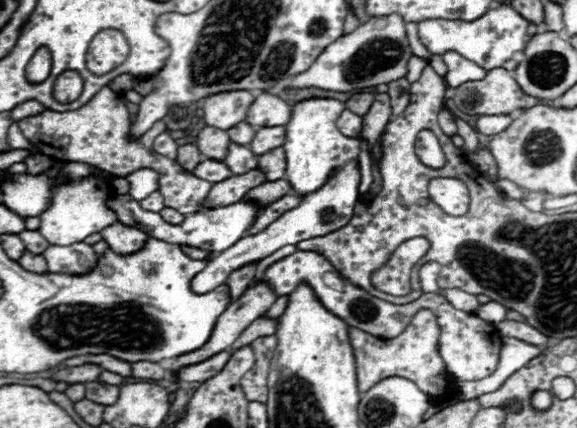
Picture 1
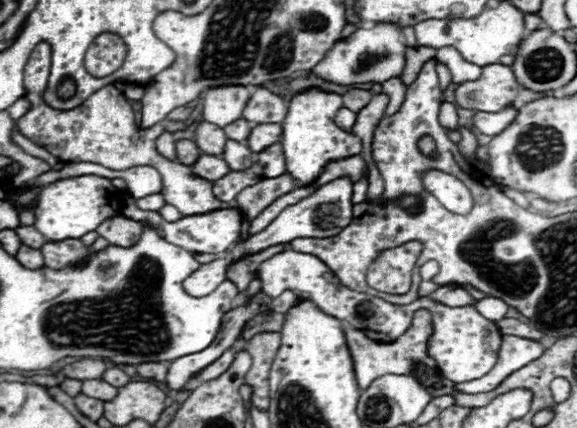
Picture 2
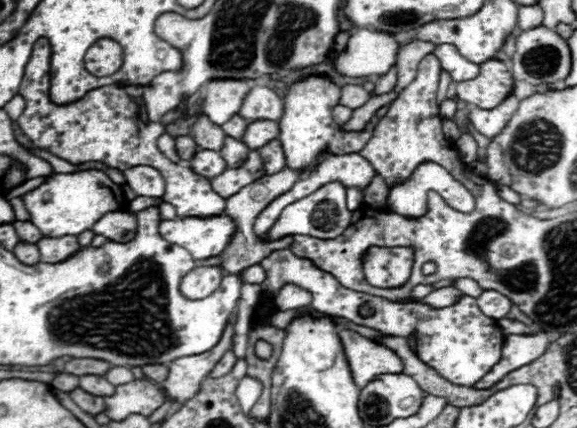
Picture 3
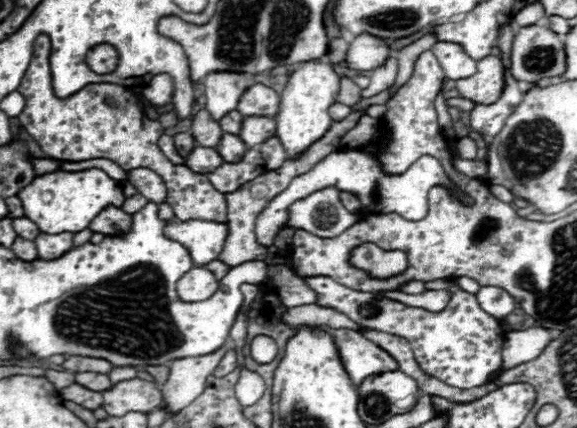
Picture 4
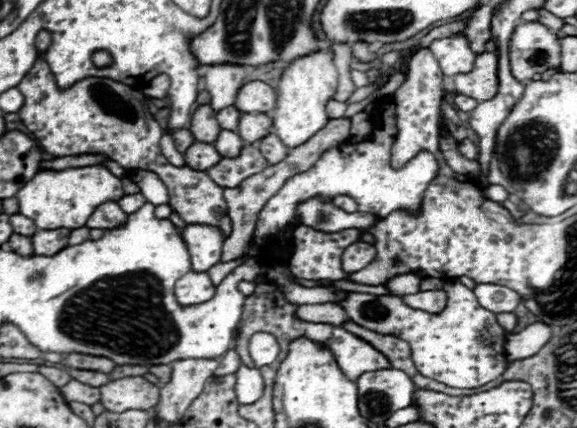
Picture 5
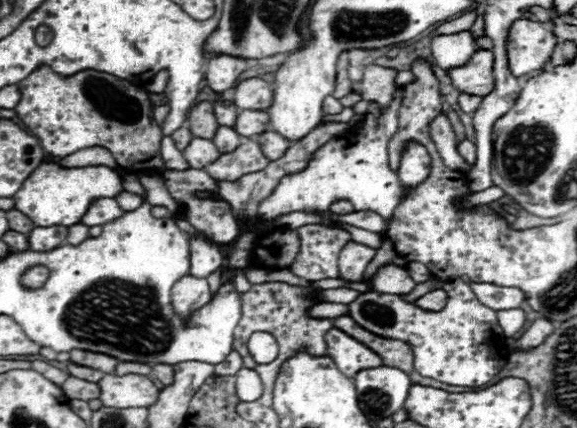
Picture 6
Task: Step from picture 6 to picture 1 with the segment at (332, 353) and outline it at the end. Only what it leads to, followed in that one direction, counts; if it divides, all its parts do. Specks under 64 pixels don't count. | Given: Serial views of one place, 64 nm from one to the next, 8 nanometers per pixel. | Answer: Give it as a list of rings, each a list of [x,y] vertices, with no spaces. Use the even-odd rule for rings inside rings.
[[[420,310],[414,316],[414,320],[408,324],[406,332],[402,332],[400,336],[390,338],[390,340],[370,336],[370,334],[356,330],[356,328],[348,328],[348,334],[350,334],[354,358],[356,358],[356,374],[358,374],[360,392],[368,392],[374,384],[378,384],[384,378],[400,376],[400,378],[408,378],[414,384],[418,384],[418,388],[422,392],[426,392],[426,396],[434,404],[454,396],[456,380],[450,376],[450,372],[438,352],[440,328],[438,328],[436,318],[430,310]]]

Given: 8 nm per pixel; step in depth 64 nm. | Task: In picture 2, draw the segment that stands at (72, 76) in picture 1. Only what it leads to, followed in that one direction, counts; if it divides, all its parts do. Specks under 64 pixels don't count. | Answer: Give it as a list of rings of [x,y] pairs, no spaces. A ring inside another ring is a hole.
[[[66,78],[60,86],[58,86],[58,96],[62,98],[62,100],[68,100],[68,98],[72,98],[76,94],[76,82],[72,80],[72,78]]]

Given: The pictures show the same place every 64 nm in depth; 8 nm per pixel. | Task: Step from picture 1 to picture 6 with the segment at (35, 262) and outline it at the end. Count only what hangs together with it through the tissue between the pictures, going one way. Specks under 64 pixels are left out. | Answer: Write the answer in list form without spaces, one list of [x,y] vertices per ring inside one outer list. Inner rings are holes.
[[[8,232],[6,234],[6,240],[4,240],[12,250],[16,252],[26,252],[30,250],[30,244],[28,244],[28,236],[26,234],[20,234],[20,232]]]

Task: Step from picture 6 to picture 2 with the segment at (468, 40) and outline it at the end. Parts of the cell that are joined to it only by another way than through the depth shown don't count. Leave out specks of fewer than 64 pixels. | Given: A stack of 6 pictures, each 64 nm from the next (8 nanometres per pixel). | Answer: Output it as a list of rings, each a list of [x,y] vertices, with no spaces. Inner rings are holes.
[[[454,48],[438,50],[436,58],[448,66],[450,76],[452,76],[452,84],[462,84],[462,82],[478,80],[482,76],[482,68],[472,64],[472,62],[468,62],[468,60],[464,60]]]

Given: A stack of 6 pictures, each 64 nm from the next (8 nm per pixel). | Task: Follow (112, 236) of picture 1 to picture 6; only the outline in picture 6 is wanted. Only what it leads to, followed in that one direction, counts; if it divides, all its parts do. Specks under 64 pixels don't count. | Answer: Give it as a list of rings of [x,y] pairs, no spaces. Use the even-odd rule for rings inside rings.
[[[96,200],[90,206],[90,212],[84,216],[82,224],[86,224],[86,226],[102,226],[102,224],[114,222],[120,216],[124,216],[124,210],[116,204],[116,200]]]

